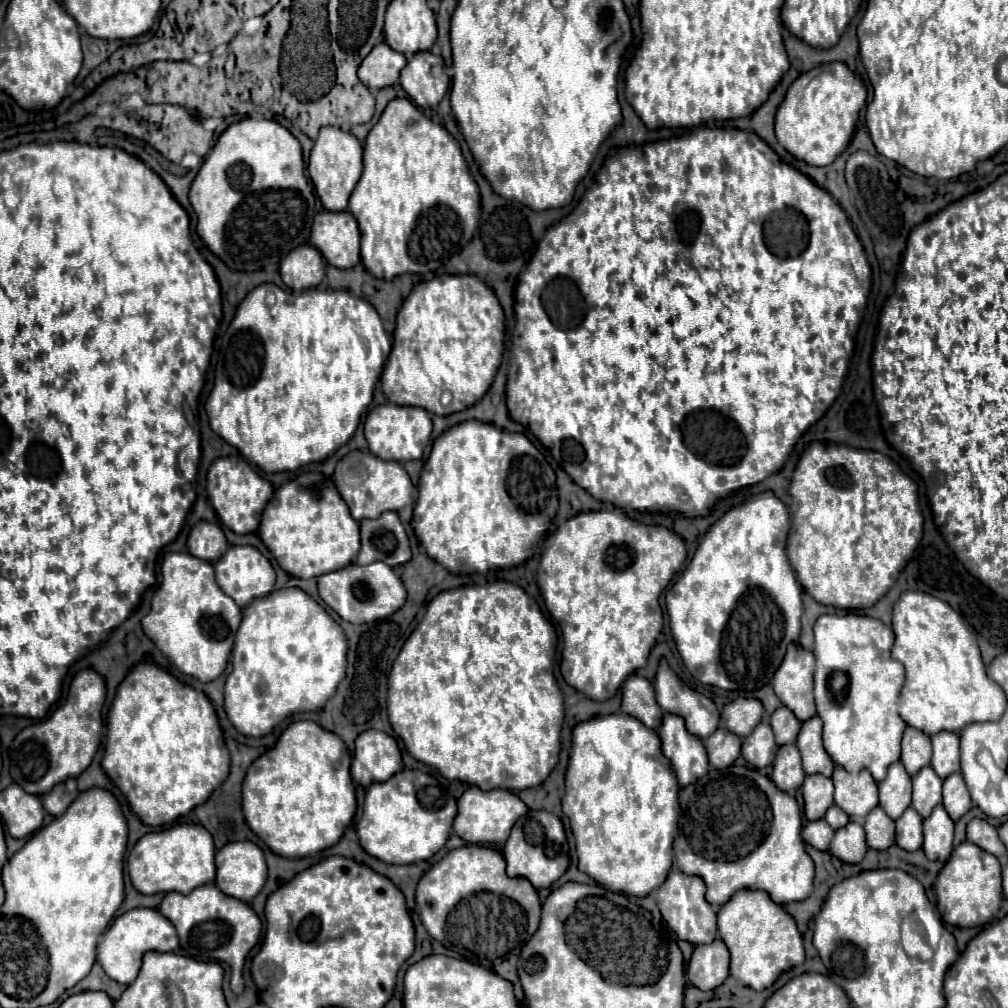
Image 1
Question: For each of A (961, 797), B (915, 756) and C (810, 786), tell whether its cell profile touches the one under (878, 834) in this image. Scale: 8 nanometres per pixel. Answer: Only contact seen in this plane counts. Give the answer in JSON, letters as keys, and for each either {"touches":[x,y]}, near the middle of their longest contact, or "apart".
{"A":"apart","B":"apart","C":"apart"}

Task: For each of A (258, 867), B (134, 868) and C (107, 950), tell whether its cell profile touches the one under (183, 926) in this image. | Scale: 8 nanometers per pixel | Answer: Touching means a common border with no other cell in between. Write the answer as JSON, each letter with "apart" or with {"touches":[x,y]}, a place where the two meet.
{"A":{"touches":[229,894]},"B":{"touches":[191,890]},"C":{"touches":[173,925]}}

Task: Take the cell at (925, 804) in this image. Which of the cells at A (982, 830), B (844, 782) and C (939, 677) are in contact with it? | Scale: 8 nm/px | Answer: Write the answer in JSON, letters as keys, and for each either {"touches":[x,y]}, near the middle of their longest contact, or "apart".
{"A":"apart","B":"apart","C":"apart"}

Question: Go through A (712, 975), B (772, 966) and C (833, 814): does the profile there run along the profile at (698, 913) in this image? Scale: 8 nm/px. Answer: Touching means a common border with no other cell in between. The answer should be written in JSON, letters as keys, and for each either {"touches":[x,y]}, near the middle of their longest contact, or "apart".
{"A":{"touches":[705,943]},"B":{"touches":[716,922]},"C":"apart"}

